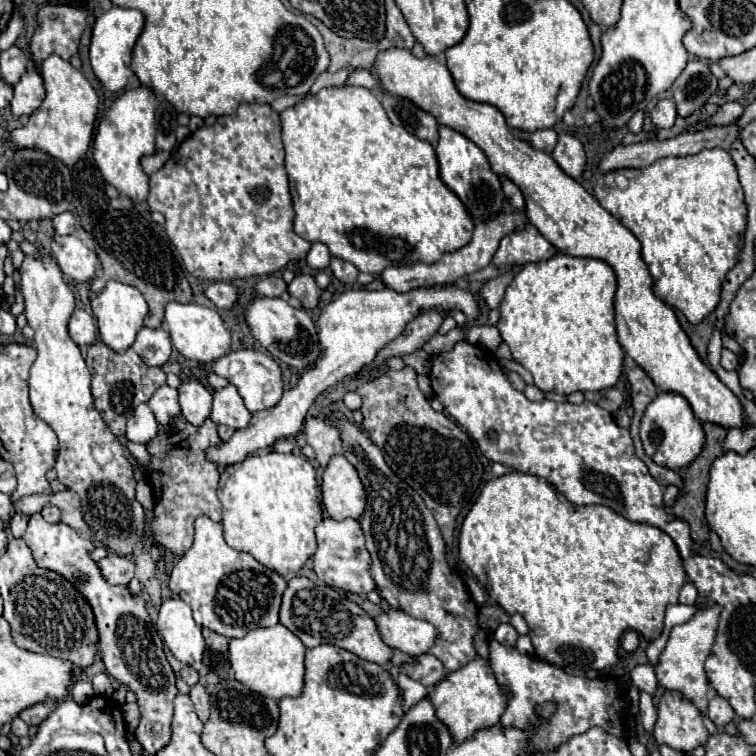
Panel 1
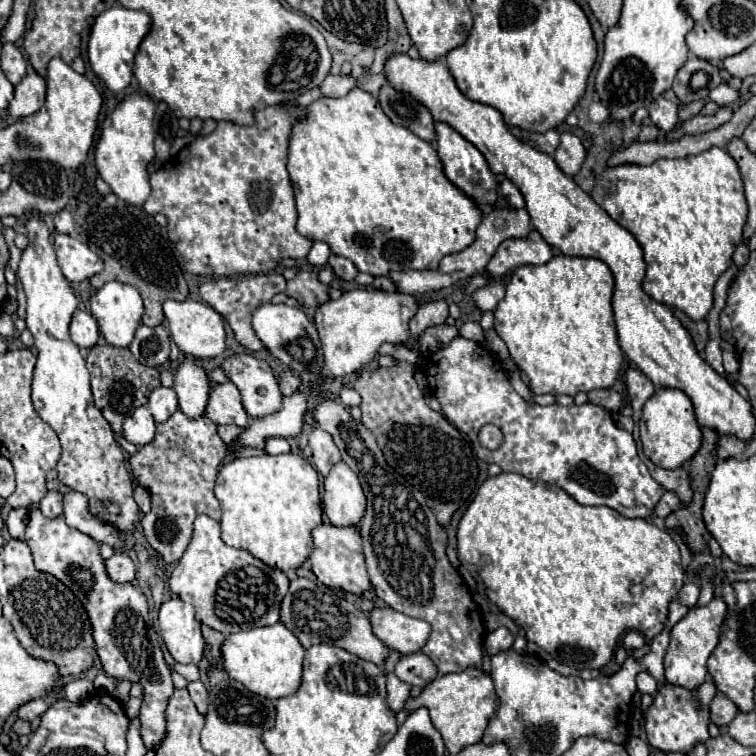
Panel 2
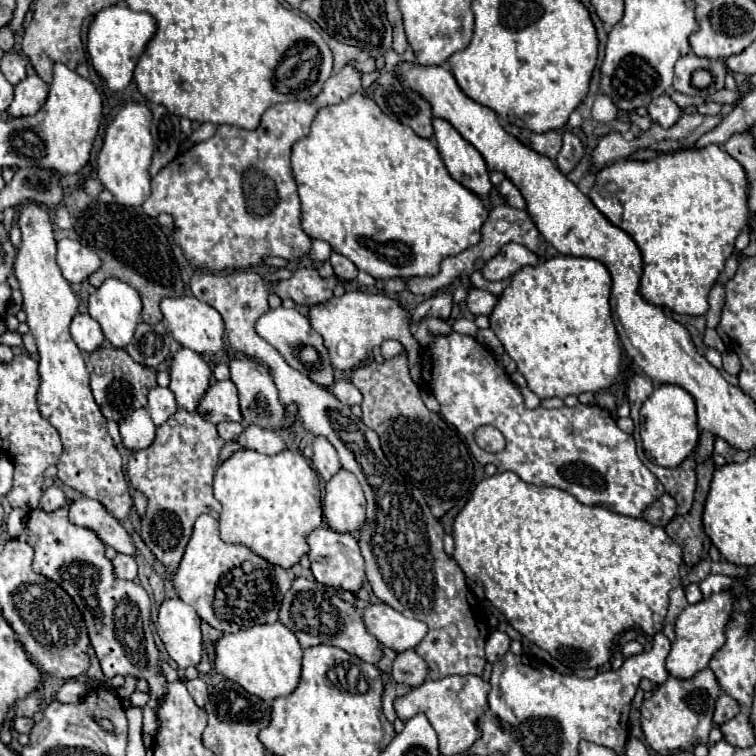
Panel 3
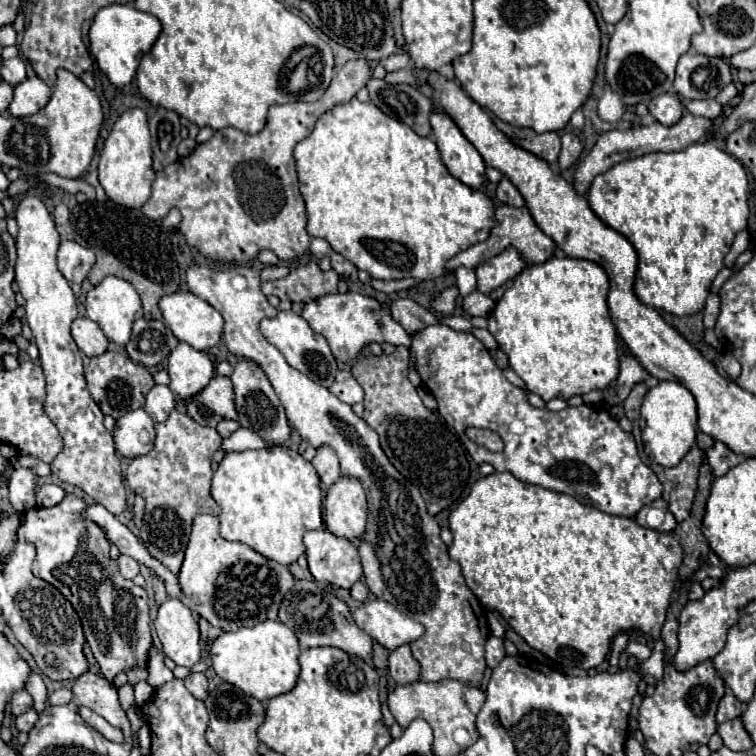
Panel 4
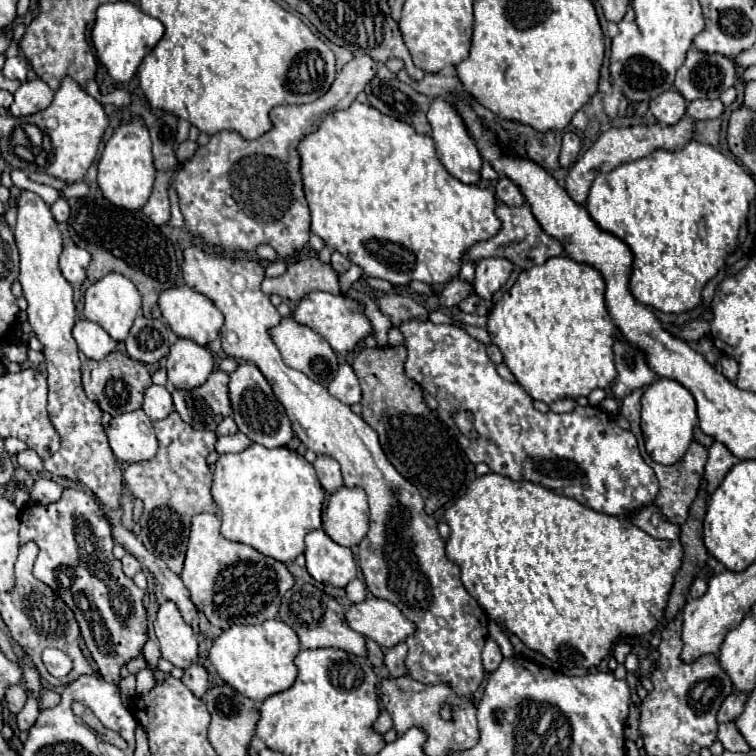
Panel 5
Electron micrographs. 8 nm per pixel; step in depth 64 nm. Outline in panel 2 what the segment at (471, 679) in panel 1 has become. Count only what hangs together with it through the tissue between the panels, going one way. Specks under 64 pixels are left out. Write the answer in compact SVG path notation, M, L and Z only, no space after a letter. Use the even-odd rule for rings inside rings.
M468 668L464 672L458 672L458 674L446 674L442 678L432 680L422 690L420 696L408 698L404 704L404 710L410 714L422 706L428 708L434 728L442 734L444 744L446 744L446 752L456 754L462 748L480 742L484 728L486 728L490 716L494 714L496 694L494 694L492 678L476 668Z

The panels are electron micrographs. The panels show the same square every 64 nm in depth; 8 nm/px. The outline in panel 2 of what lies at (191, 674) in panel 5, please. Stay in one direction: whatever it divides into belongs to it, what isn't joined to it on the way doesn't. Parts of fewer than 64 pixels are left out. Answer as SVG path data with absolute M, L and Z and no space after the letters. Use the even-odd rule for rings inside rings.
M200 680L198 682L188 682L188 692L190 692L190 698L196 704L198 712L206 714L206 708L208 708L208 690L206 690L206 686Z

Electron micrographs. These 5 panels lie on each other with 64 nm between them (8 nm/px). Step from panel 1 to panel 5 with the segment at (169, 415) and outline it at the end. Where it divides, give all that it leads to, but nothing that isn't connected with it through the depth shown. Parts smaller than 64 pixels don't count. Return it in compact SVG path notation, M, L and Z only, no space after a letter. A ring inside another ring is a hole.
M150 386L146 392L144 392L144 404L142 404L142 410L146 412L146 416L150 420L162 420L164 416L168 416L174 406L172 406L172 396L170 392L166 390L166 386Z

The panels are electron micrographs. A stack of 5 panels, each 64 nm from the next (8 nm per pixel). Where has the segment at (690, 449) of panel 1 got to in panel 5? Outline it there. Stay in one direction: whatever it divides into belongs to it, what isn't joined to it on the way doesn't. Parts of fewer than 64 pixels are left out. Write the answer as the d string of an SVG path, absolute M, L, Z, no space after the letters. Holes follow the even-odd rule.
M658 378L650 386L644 388L644 394L642 394L642 434L644 434L646 450L652 456L652 460L666 464L666 466L678 462L694 438L696 422L698 422L698 418L696 418L694 396L680 382L670 380L670 378Z

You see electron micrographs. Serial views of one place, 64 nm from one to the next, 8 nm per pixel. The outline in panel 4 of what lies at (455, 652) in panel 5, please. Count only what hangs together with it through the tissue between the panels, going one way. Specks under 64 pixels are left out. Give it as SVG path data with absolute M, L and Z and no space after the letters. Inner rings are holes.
M192 264L186 270L186 282L188 282L190 292L194 292L196 296L200 296L208 304L212 304L222 314L222 318L224 318L222 338L224 338L228 350L236 358L246 358L246 360L256 362L266 372L268 380L272 382L274 390L276 390L276 396L280 398L282 406L286 408L288 422L300 434L300 438L306 440L312 448L330 446L338 454L342 476L350 474L352 478L358 478L362 482L364 492L368 496L368 526L366 526L364 536L360 538L360 548L358 548L362 568L364 568L364 578L376 598L390 602L392 606L400 608L400 612L404 612L406 616L410 616L412 620L420 622L426 628L422 638L410 642L412 656L420 664L420 680L436 682L436 680L450 678L450 680L458 680L458 682L464 682L470 686L478 686L482 682L482 676L486 670L484 642L490 636L490 630L486 624L486 612L484 612L482 604L478 602L478 598L464 584L460 564L450 560L448 548L440 540L440 526L434 520L434 516L430 516L426 512L426 504L420 496L420 490L414 484L410 484L408 480L404 480L404 476L390 464L384 450L380 448L378 434L362 418L358 418L348 404L338 400L328 388L318 386L308 376L304 376L302 372L298 372L290 364L286 364L280 350L264 338L264 334L260 332L260 322L264 318L274 318L278 314L278 310L274 306L270 306L268 298L260 290L260 270L258 268L250 268L248 264L242 264L242 266L236 264L236 266L224 266L224 268L214 268L210 264L198 264L198 266Z

